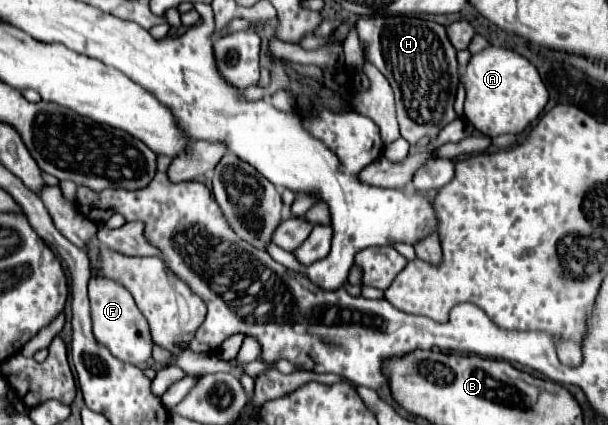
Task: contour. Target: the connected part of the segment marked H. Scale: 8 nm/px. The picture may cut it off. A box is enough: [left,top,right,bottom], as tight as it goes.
[356,16,458,144]

